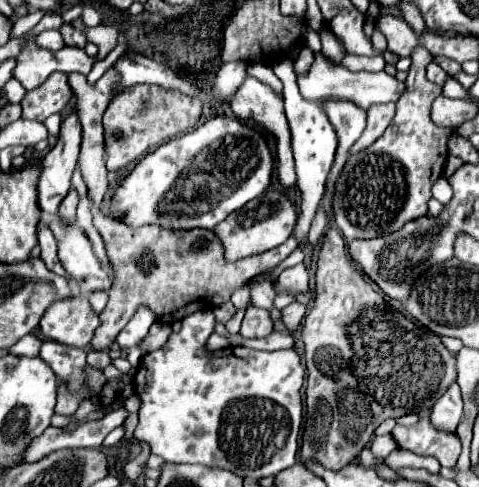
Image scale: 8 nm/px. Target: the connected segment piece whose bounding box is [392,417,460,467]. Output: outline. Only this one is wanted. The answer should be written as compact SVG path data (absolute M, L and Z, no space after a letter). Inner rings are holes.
M422 417L414 427L396 425L392 431L398 447L408 449L416 455L432 455L442 467L454 467L460 457L460 439L444 431L436 431L428 417Z

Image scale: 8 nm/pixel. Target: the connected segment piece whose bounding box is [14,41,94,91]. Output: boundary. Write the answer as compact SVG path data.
M28 41L22 49L22 53L16 57L18 65L14 69L14 79L22 83L26 91L38 87L48 79L52 71L62 71L62 73L82 73L88 75L94 59L86 55L84 49L78 47L66 47L60 51L46 51L36 45L36 41Z

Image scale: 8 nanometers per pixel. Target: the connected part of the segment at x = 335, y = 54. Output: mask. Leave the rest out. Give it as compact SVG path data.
M322 27L320 29L320 35L322 35L322 51L324 51L324 55L326 57L332 57L336 63L340 63L340 59L342 59L342 47L334 39L332 31L328 31L326 27Z

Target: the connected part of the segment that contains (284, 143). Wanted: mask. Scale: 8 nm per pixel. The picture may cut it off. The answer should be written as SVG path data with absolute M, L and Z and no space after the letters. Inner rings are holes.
M248 77L242 87L240 87L240 93L236 93L232 97L232 103L230 103L234 115L238 119L244 119L244 121L256 121L262 129L266 129L268 133L274 135L276 139L276 179L282 187L294 187L296 183L296 173L294 173L294 163L292 163L292 147L290 147L290 131L288 131L288 121L286 121L286 115L284 115L284 101L270 89L266 87L264 83L260 83L258 79L254 77Z

